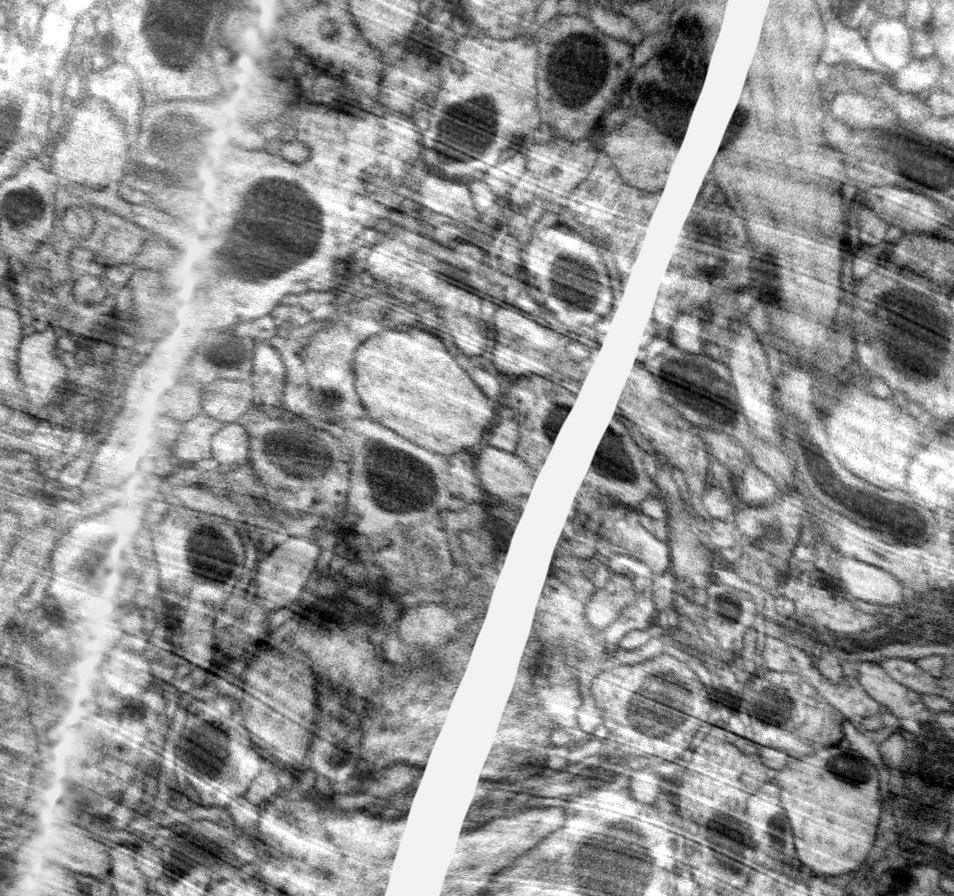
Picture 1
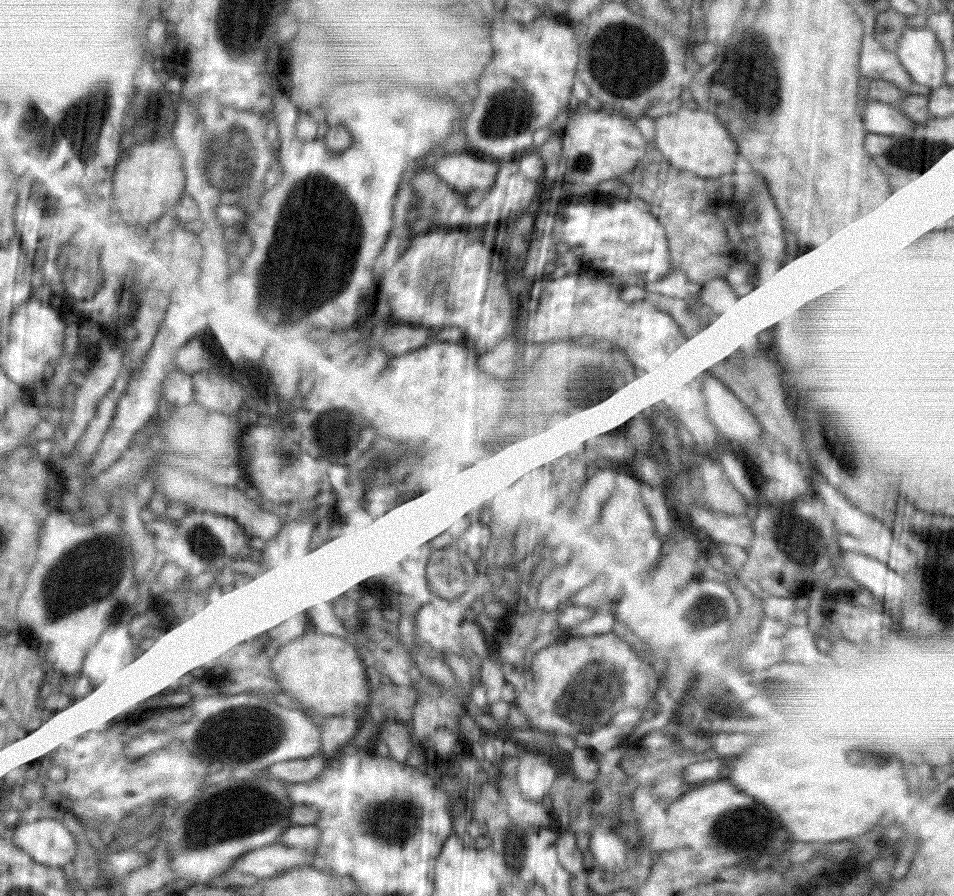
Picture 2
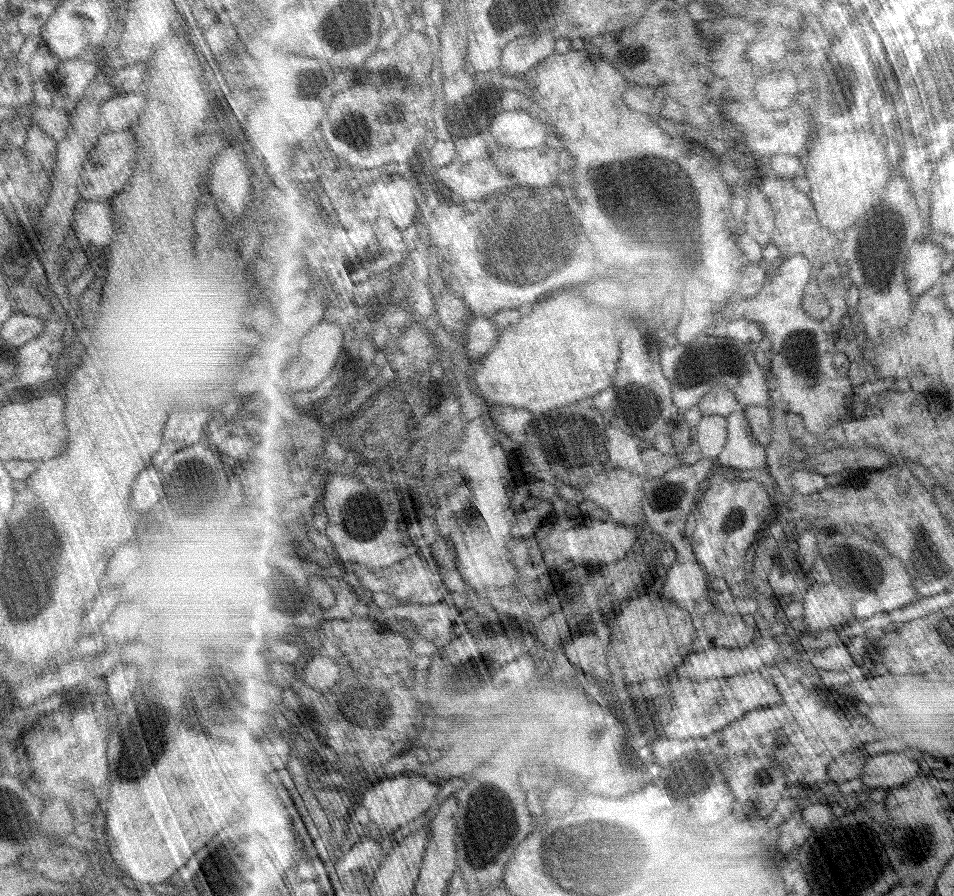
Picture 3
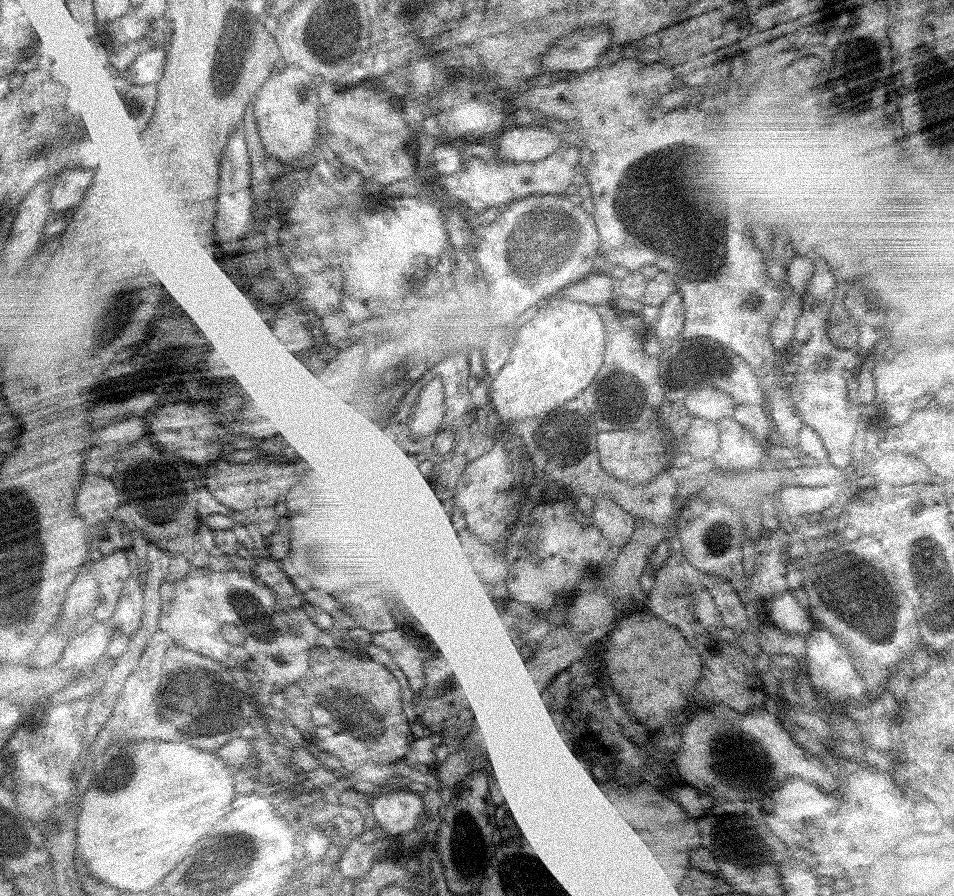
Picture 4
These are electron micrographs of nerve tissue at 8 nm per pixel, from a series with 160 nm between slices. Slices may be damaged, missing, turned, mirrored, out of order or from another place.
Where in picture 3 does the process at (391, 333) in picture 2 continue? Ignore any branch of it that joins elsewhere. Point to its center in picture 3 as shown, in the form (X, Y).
(607, 293)

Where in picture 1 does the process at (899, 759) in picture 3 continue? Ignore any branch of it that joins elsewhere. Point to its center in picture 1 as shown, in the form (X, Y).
(82, 855)

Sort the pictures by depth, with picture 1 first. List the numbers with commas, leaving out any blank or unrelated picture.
1, 2, 4, 3

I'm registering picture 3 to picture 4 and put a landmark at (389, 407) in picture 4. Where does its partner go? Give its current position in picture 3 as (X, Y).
(347, 408)

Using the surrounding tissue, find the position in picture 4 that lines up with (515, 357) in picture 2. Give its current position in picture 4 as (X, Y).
(480, 360)

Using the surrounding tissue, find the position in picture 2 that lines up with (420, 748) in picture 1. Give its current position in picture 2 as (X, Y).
(445, 714)

